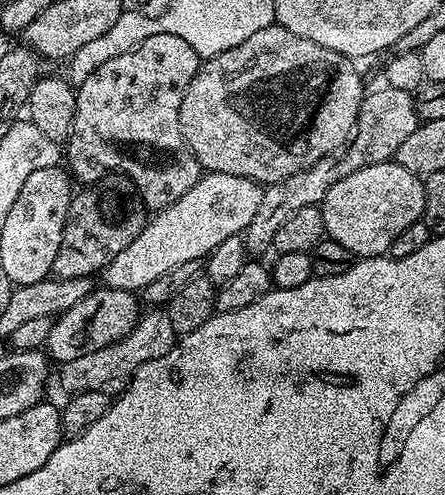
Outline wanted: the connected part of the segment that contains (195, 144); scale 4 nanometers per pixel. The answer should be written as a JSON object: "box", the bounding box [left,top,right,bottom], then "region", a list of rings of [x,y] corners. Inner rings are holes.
{"box":[180,25,364,185],"region":[[[271,25],[260,29],[260,33],[252,33],[252,37],[248,37],[248,41],[240,41],[240,45],[236,45],[224,53],[209,56],[199,66],[196,77],[192,77],[192,81],[184,93],[184,101],[180,101],[180,129],[184,133],[186,148],[194,154],[203,172],[232,173],[236,177],[248,177],[263,185],[284,181],[288,177],[292,177],[292,173],[300,173],[311,167],[313,163],[318,163],[321,159],[341,152],[350,142],[354,128],[358,125],[358,113],[364,98],[362,79],[353,66],[357,67],[347,56],[336,53],[332,49],[324,49],[305,37],[296,37],[296,33],[283,27]]]}

